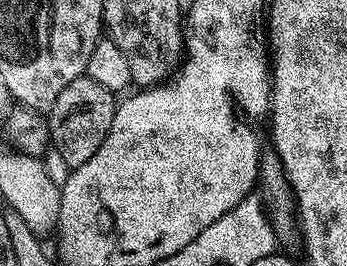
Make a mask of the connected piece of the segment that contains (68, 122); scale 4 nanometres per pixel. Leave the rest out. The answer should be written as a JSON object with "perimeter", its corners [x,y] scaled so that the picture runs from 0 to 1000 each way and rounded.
{"perimeter":[[[254,286],[205,301],[182,346],[170,346],[170,376],[135,421],[141,526],[150,560],[164,564],[182,605],[202,632],[228,617],[251,617],[274,571],[285,571],[285,541],[308,511],[320,481],[320,451],[337,417],[329,342],[297,331],[297,316],[274,316]]]}

